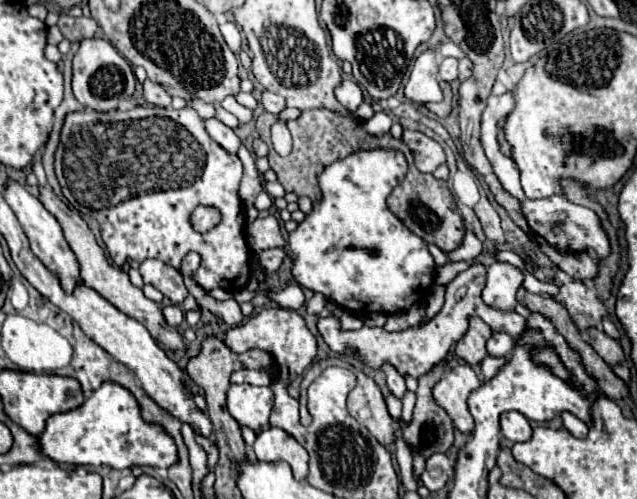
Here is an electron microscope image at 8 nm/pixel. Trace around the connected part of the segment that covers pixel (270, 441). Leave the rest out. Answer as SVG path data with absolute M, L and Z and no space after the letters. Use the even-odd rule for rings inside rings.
M267 428L257 434L257 440L253 444L255 456L259 460L285 460L293 468L295 480L305 480L307 476L307 452L305 448L289 436L281 428Z

